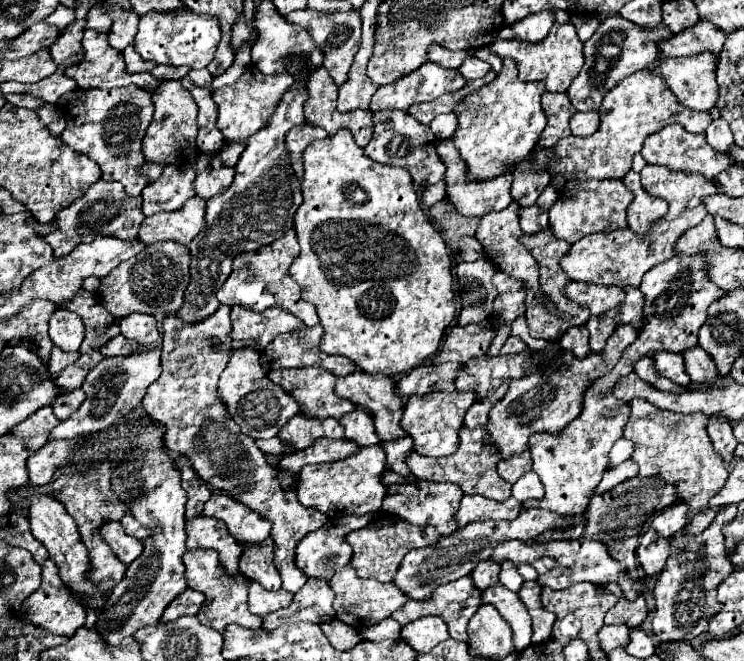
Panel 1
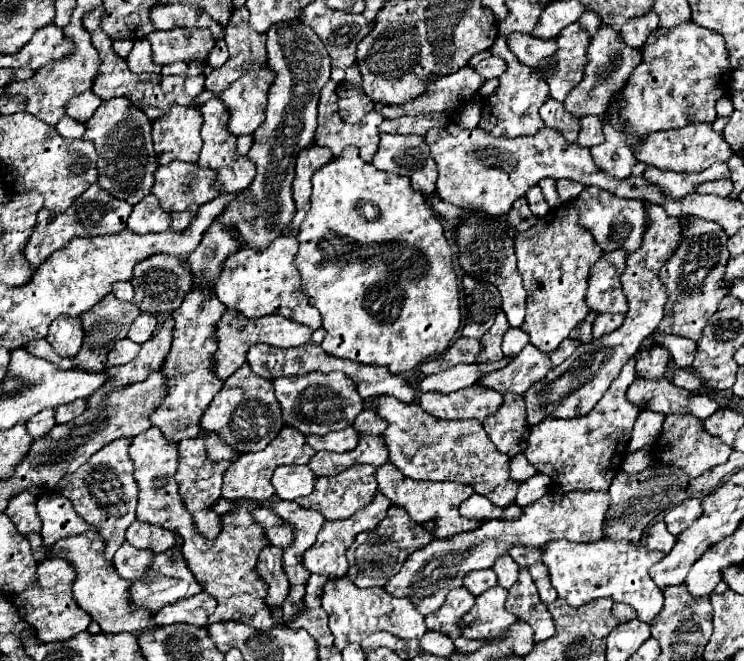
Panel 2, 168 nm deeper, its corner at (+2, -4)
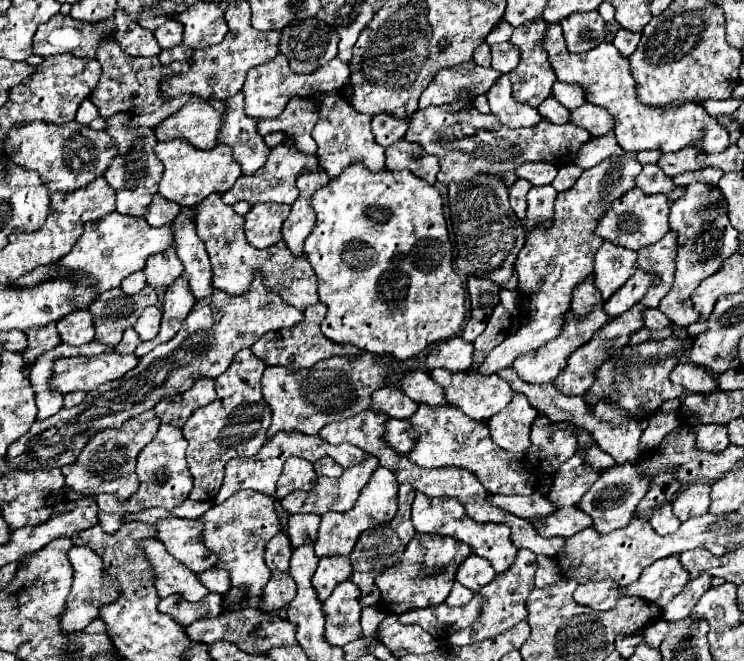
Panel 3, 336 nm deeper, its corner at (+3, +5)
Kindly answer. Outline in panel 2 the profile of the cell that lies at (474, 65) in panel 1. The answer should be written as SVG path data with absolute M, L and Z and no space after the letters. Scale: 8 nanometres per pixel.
M489 57L485 61L481 61L475 71L483 77L483 79L493 79L493 77L499 77L503 71L505 71L505 61L499 59L499 57Z

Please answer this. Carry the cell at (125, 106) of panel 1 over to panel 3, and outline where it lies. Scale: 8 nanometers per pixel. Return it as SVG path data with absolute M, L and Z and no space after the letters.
M116 114L116 116L108 118L106 132L118 142L118 152L120 154L112 160L104 178L116 190L116 210L120 214L144 218L146 216L146 206L150 206L154 194L158 192L158 182L162 178L164 166L158 160L158 156L154 154L154 146L156 146L158 140L156 140L152 128L130 130L126 126L126 122L130 122L130 118L132 118L132 114Z

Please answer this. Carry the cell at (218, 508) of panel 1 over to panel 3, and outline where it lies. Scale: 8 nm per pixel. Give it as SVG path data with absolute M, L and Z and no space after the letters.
M294 514L288 518L288 536L292 546L298 548L302 542L316 542L320 516L316 514Z

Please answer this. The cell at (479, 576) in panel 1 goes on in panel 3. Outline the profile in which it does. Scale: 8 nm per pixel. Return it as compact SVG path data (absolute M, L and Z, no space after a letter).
M476 554L468 556L458 566L458 572L456 572L456 580L472 592L480 592L482 586L486 586L486 582L490 582L494 576L496 576L496 572L494 572L492 564Z

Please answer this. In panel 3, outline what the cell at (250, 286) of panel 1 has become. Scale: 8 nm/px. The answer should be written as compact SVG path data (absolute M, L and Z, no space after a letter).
M210 194L204 198L196 212L196 230L204 240L210 264L212 264L212 286L224 290L228 294L244 294L250 288L250 282L256 272L262 272L264 284L278 292L286 302L304 310L318 302L316 290L316 274L306 258L296 258L284 242L270 246L266 250L258 250L246 242L244 234L244 216L236 214L232 206L224 204L218 194Z

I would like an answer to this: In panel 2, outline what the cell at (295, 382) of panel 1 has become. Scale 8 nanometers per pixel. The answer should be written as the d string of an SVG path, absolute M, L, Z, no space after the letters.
M309 373L303 377L277 377L273 379L275 397L281 403L283 419L287 425L299 429L303 435L327 435L341 431L353 423L363 411L363 399L355 391L355 383L343 373Z

